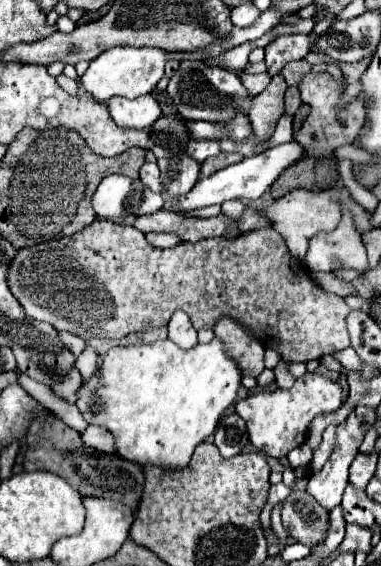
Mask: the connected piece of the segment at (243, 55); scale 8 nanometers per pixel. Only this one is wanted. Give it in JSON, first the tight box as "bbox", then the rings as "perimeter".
{"bbox":[203,42,253,76],"perimeter":[[[247,42],[247,44],[235,46],[235,48],[231,48],[231,50],[219,54],[219,56],[203,58],[203,62],[205,62],[205,64],[215,64],[215,66],[219,66],[219,68],[225,68],[225,70],[229,70],[229,72],[241,76],[241,74],[243,74],[243,68],[247,66],[247,56],[249,56],[251,50],[253,50],[253,46],[251,46],[251,42]]]}

